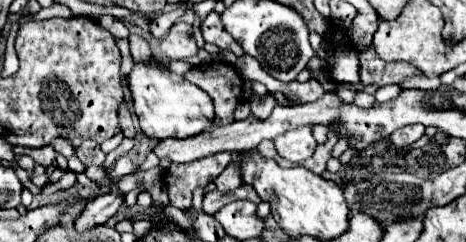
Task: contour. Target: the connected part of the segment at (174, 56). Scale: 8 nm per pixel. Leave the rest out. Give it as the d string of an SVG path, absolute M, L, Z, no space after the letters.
M187 22L173 24L167 38L161 42L161 48L169 56L169 60L185 60L185 58L195 56L199 48L193 38L193 26Z

